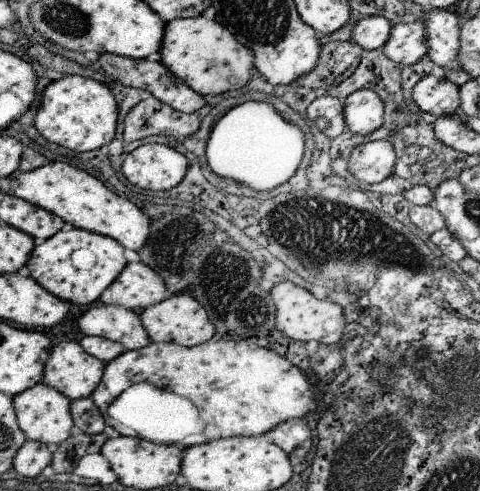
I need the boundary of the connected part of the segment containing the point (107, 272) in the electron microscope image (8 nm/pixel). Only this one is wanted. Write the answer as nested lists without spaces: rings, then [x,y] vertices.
[[[66,226],[53,237],[35,244],[23,271],[57,298],[87,306],[100,300],[103,292],[122,274],[125,264],[127,260],[119,241],[107,235]]]

